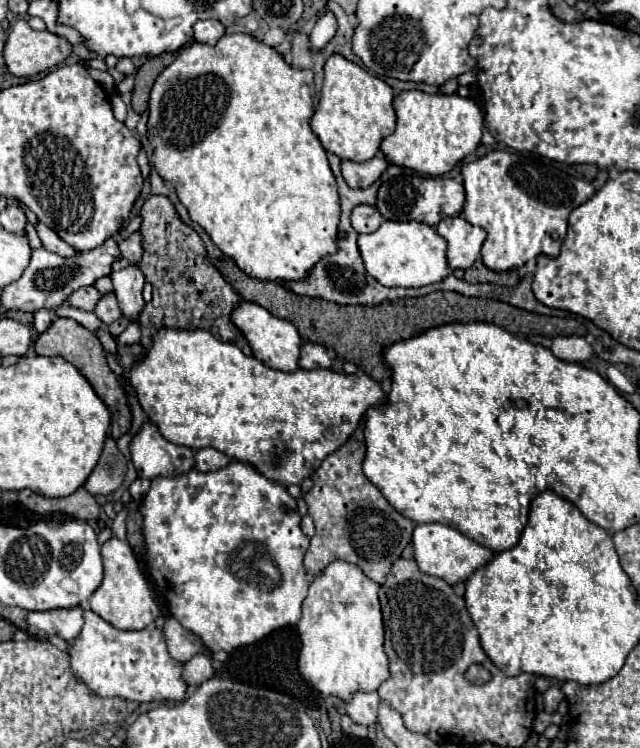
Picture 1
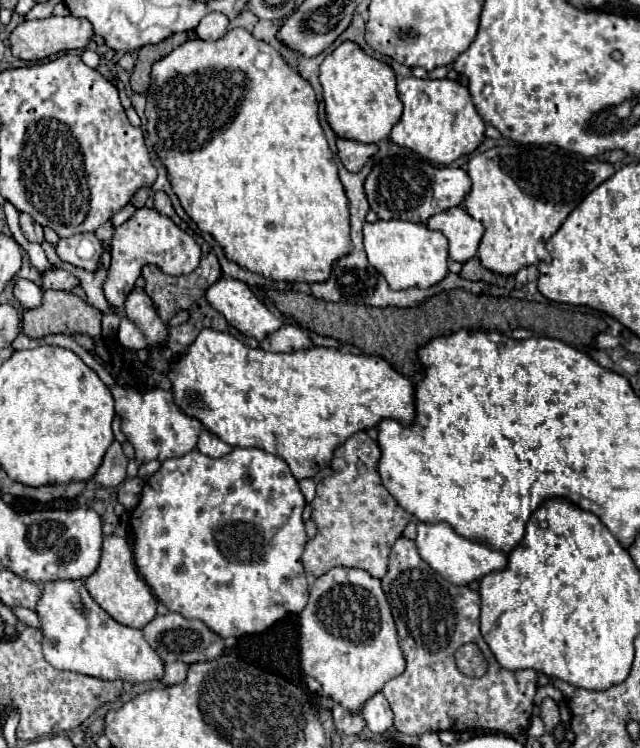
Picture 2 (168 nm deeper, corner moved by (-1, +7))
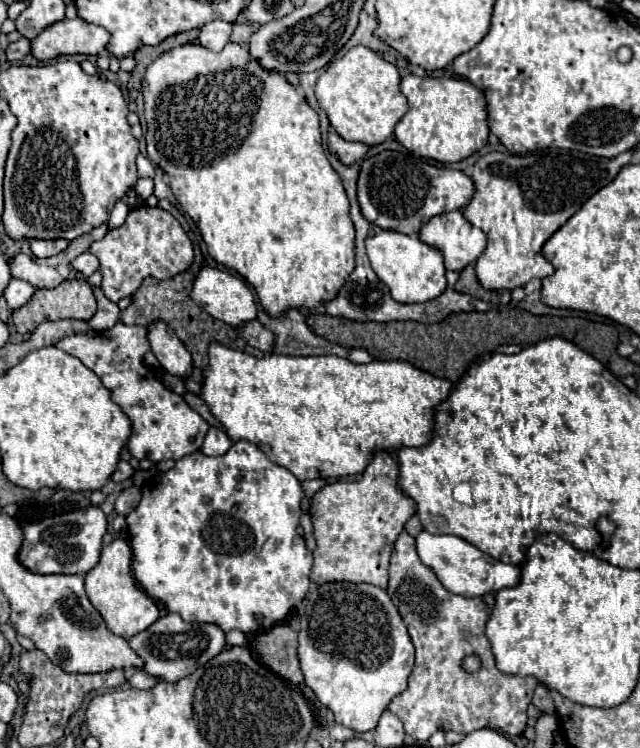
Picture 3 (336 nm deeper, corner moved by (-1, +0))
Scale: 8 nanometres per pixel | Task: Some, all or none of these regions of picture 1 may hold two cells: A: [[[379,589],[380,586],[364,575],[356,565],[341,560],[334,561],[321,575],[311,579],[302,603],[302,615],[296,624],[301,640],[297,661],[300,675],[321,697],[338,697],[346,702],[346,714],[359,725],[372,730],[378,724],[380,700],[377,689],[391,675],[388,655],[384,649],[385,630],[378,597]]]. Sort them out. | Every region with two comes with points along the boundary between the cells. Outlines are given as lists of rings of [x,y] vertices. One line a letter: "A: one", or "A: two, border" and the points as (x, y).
A: two, border (376, 692), (374, 690), (358, 690), (346, 702)

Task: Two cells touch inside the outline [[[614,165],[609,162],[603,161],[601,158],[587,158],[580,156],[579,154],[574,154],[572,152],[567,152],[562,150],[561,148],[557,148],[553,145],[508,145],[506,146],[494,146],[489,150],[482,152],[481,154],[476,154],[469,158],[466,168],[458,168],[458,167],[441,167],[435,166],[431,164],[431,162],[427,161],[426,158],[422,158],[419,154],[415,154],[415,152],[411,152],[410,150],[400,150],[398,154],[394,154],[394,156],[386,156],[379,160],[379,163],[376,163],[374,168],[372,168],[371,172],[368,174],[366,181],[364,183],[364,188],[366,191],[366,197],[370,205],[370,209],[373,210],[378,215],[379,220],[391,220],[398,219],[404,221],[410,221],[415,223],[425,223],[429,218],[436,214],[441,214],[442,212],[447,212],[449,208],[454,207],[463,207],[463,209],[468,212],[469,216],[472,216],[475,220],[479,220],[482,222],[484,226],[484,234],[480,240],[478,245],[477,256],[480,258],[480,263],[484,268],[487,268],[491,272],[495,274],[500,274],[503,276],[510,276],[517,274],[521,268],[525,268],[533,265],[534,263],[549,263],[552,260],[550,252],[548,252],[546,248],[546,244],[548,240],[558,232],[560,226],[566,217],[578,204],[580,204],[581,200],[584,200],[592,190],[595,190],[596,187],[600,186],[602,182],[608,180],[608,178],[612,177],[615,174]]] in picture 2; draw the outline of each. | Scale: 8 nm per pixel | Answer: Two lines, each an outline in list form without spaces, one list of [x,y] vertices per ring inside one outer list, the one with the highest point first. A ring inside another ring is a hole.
[[[553,145],[494,146],[469,158],[466,171],[472,187],[464,197],[462,207],[484,226],[477,251],[482,266],[495,274],[510,276],[531,264],[551,262],[551,254],[546,248],[548,240],[558,232],[568,214],[581,200],[615,174],[613,166],[601,158],[583,157]]]
[[[400,150],[394,156],[381,158],[373,167],[364,188],[370,209],[378,215],[379,220],[425,223],[449,208],[461,207],[472,187],[466,168],[435,166],[410,150]]]

